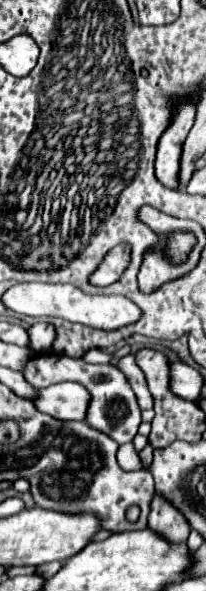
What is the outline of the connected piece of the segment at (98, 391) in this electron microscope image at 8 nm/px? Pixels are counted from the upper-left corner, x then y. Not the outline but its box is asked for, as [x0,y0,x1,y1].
[22,354,140,444]

